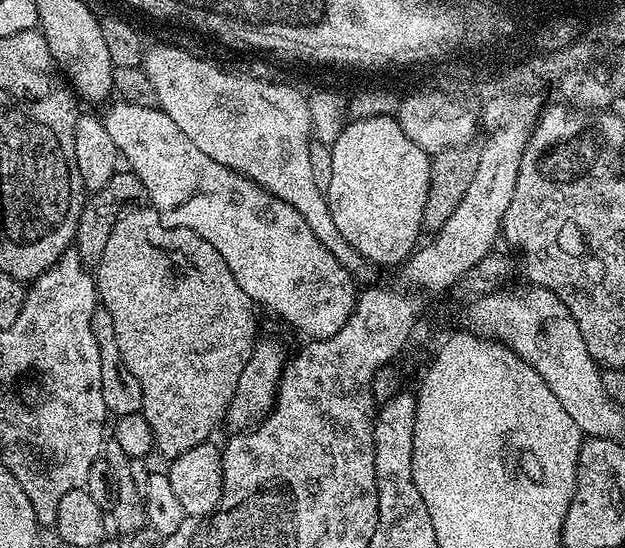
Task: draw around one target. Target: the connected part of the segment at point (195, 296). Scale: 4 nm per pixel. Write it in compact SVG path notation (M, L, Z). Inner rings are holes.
M138 206L127 210L118 218L115 222L115 230L111 230L111 238L107 238L103 258L95 266L95 279L100 307L105 308L107 314L111 314L111 322L115 322L115 342L119 342L119 354L127 370L131 370L131 374L139 378L139 386L143 386L143 402L140 411L147 418L147 423L151 425L156 455L165 456L166 461L171 461L179 458L179 454L206 443L212 437L209 435L217 427L222 427L225 411L229 409L231 398L235 398L235 390L239 386L239 374L243 374L243 366L247 366L253 347L259 339L257 316L253 313L255 311L253 300L247 298L247 294L243 294L239 282L235 282L235 274L227 270L227 262L219 254L219 250L211 246L211 242L199 238L199 234L186 228L173 228L170 224L164 224L161 216L151 206Z

